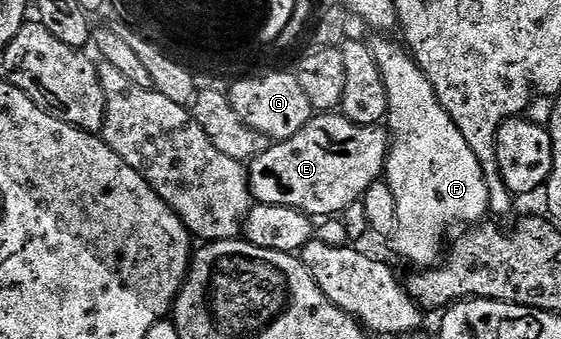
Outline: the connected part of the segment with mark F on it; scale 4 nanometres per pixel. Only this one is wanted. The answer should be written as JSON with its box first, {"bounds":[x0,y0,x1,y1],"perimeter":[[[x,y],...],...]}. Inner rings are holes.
{"bounds":[369,36,490,271],"perimeter":[[[389,36],[375,38],[369,46],[388,91],[385,124],[391,139],[384,180],[396,199],[398,220],[392,244],[404,260],[425,271],[443,260],[450,225],[478,223],[485,218],[482,216],[490,213],[488,187],[476,155],[472,155],[464,135],[460,135],[456,123],[452,123],[448,111],[444,111],[418,62],[401,44],[390,41],[394,39]]]}

